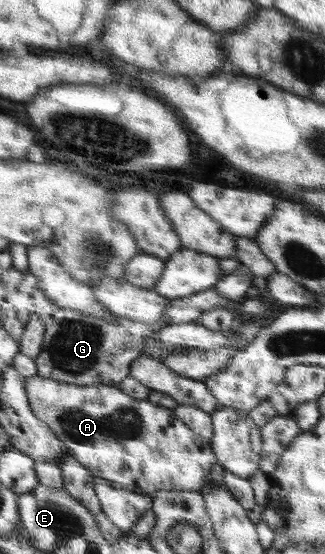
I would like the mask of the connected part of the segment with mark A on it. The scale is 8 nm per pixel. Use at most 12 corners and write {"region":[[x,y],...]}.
{"region":[[25,378],[75,461],[131,492],[201,491],[210,443],[116,386]]}

